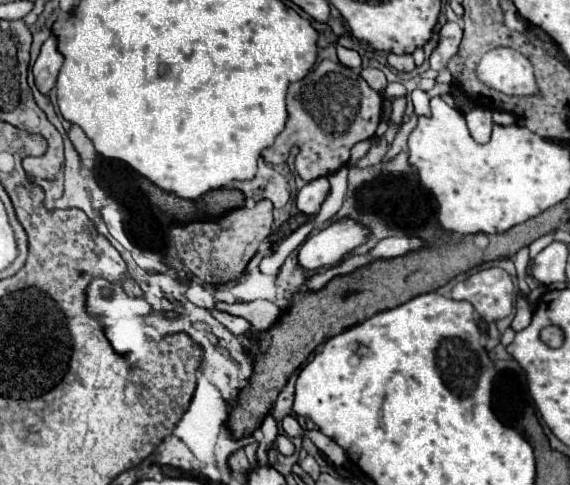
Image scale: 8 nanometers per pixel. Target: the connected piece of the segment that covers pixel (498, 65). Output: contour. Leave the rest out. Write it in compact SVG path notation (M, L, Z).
M499 47L491 49L483 57L471 57L475 59L476 74L487 87L501 91L505 95L537 95L539 87L533 75L531 61L521 55L515 49Z

